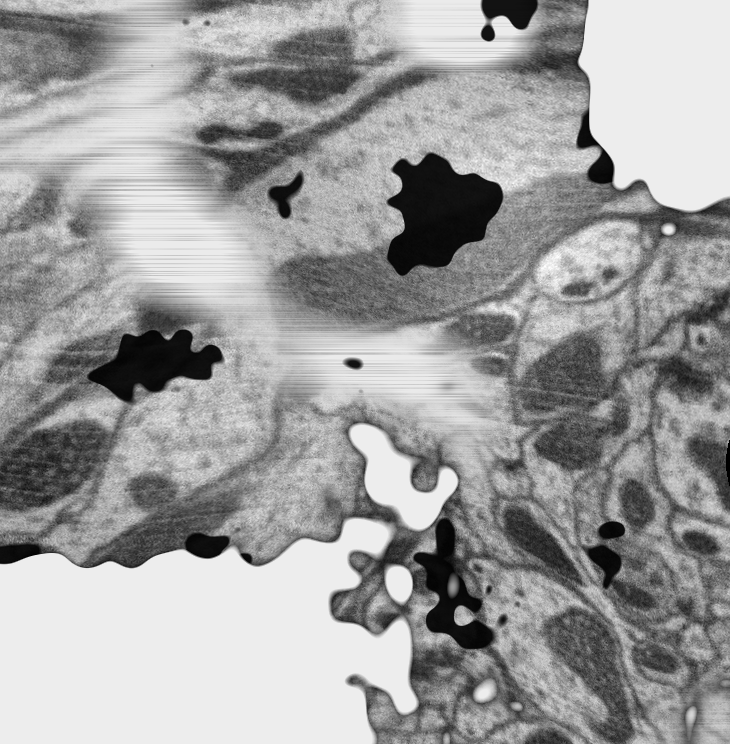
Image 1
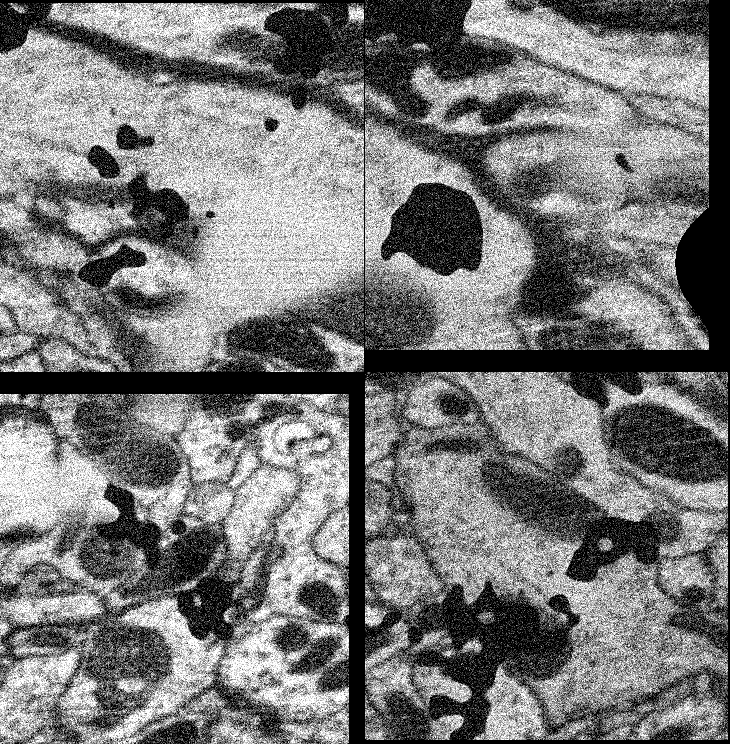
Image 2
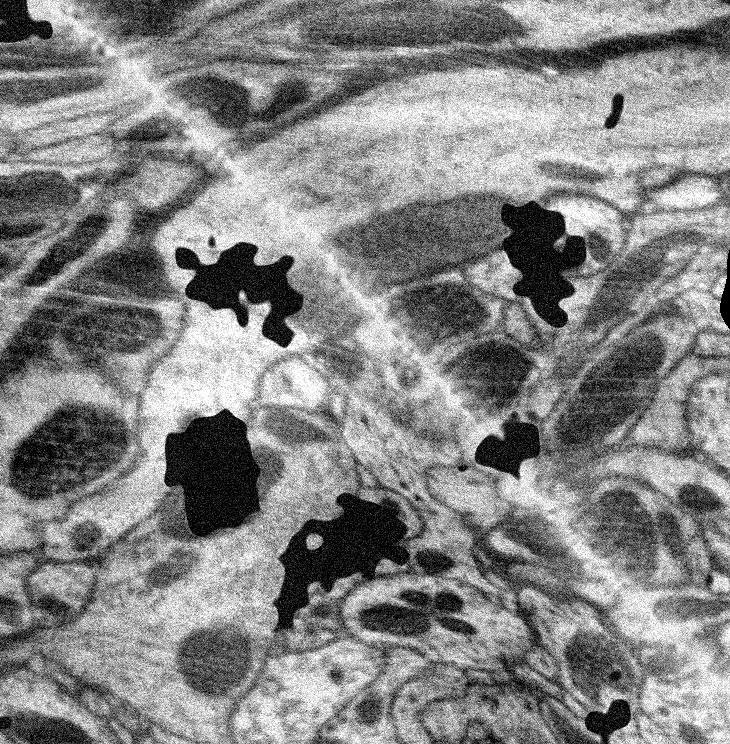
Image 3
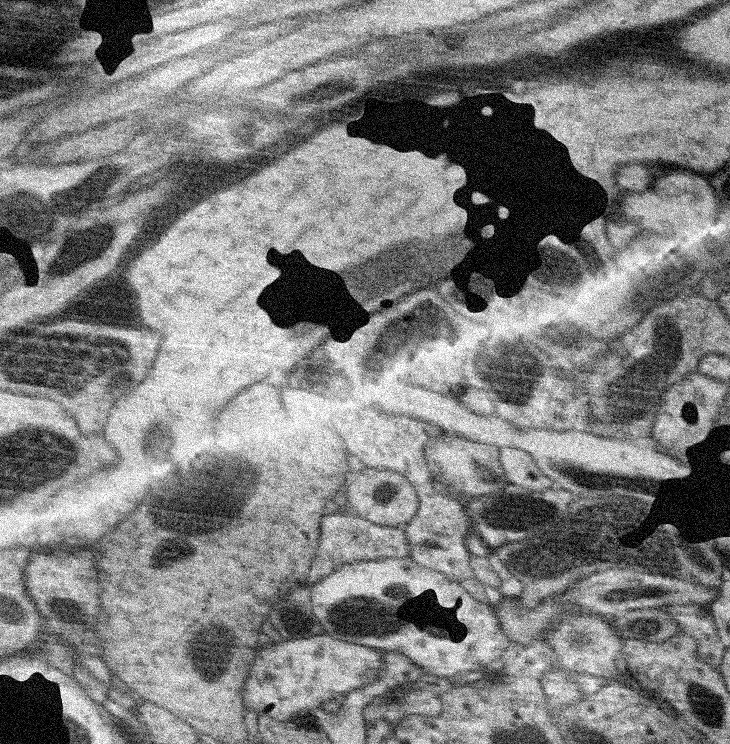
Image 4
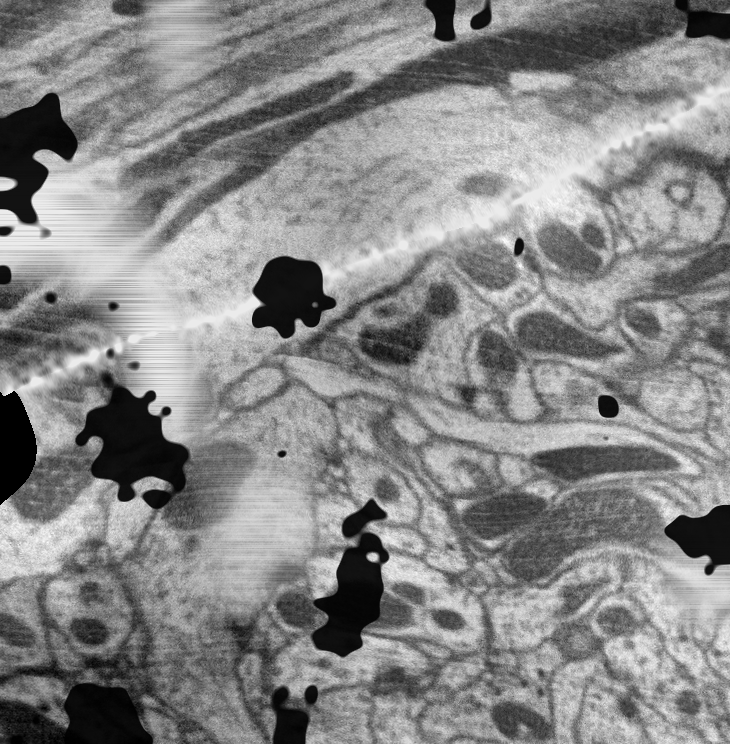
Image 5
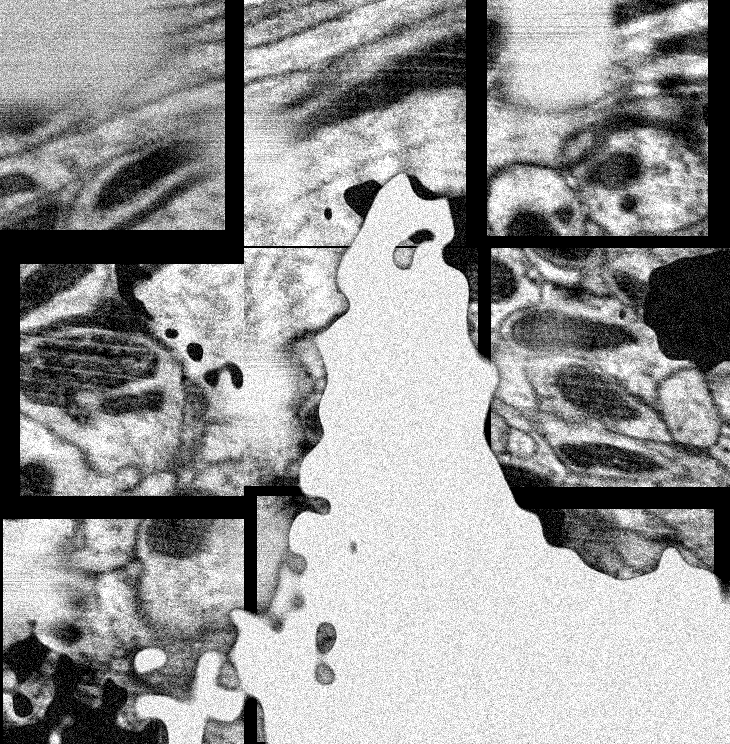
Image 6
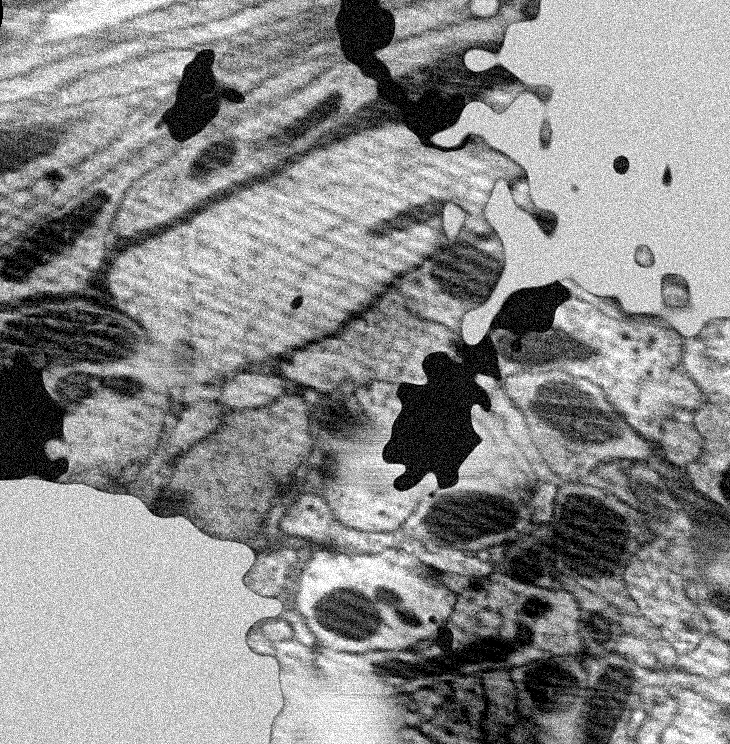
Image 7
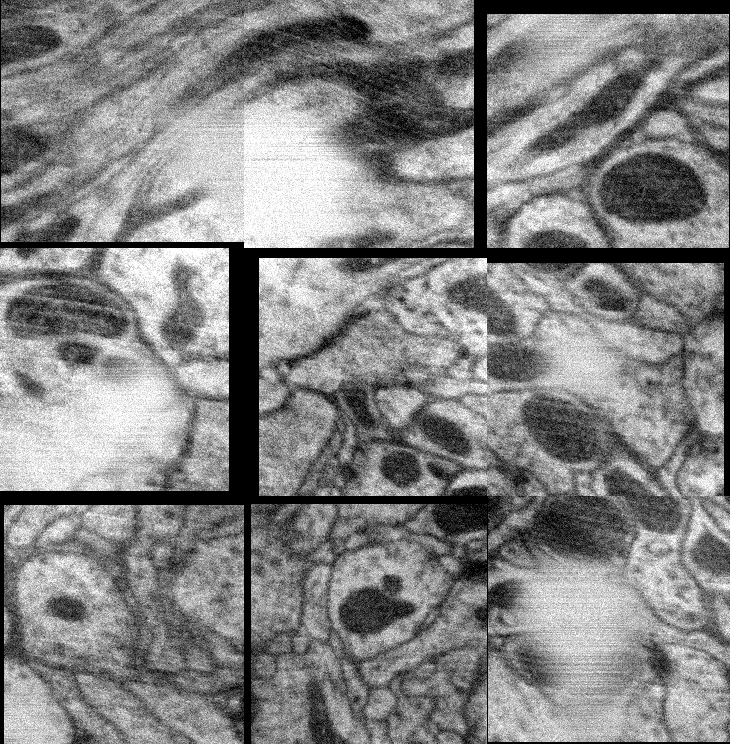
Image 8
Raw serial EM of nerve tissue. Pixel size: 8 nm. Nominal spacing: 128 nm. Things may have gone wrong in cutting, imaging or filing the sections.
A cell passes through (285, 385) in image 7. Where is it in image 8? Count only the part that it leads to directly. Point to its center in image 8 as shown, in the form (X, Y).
(218, 379)

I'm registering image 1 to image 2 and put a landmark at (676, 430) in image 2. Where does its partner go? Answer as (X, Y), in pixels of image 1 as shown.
(22, 463)

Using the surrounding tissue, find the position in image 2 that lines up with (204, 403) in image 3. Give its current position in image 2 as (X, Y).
(544, 424)

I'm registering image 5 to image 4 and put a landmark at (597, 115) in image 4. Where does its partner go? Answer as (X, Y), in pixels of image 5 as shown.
(597, 118)

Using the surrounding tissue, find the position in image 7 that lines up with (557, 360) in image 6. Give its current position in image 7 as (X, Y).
(548, 377)

